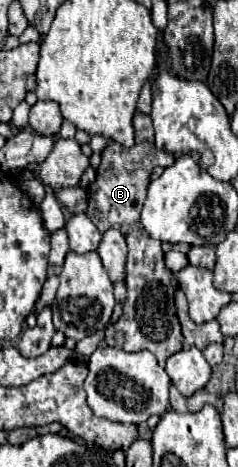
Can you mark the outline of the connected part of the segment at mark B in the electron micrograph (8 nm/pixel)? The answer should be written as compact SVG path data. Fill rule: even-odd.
M135 113L135 145L125 149L123 145L109 141L101 153L101 163L97 167L97 179L87 187L89 207L87 217L97 225L103 233L107 229L119 229L129 245L127 257L127 299L123 305L121 319L105 331L105 341L109 347L117 347L123 351L143 351L149 349L161 367L169 355L181 351L183 335L181 325L175 311L175 291L177 279L165 267L165 253L161 249L161 241L151 239L145 229L141 229L141 207L149 187L149 175L157 165L173 165L173 157L165 151L159 151L153 143L153 125L151 117L143 113Z

